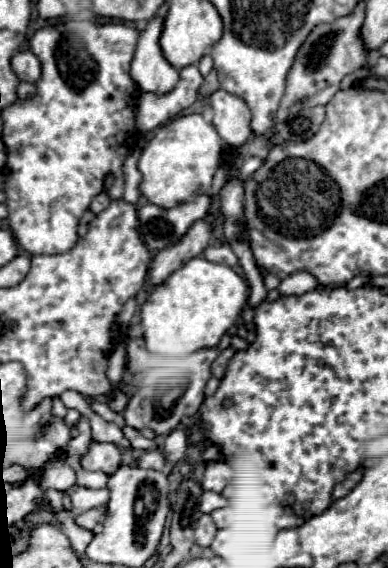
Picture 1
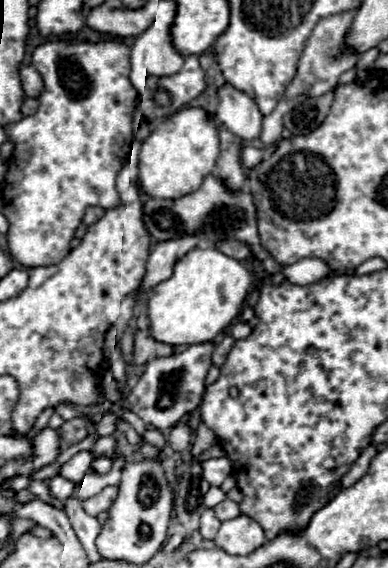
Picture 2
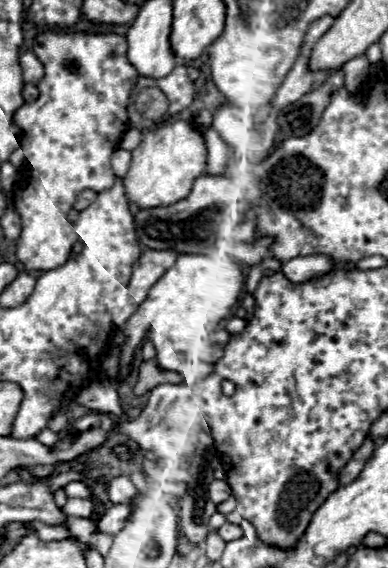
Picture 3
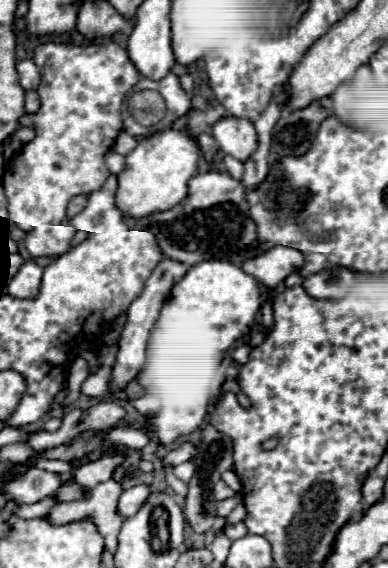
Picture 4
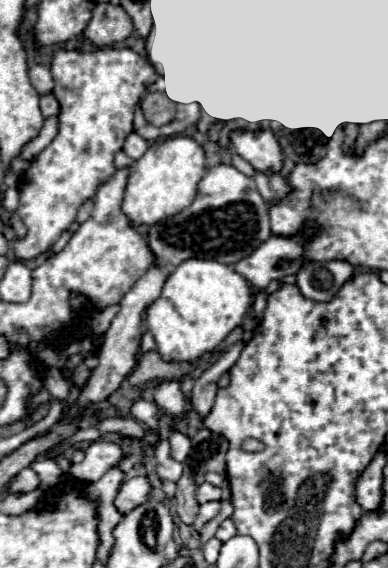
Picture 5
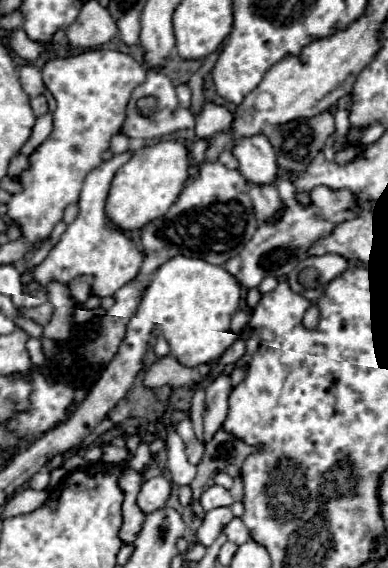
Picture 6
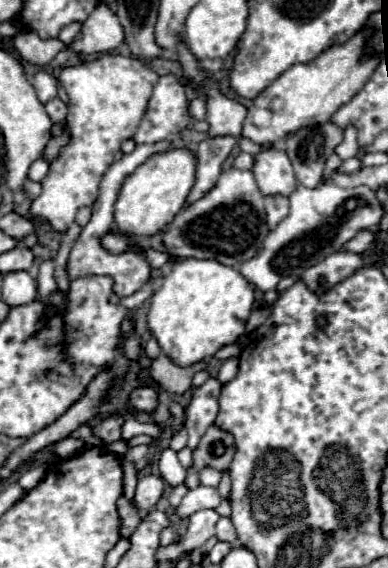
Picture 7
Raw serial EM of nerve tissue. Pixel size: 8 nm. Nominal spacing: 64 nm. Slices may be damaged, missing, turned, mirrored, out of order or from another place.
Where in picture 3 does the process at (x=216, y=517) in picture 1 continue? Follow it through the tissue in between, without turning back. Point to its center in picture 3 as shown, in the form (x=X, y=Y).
(x=228, y=532)

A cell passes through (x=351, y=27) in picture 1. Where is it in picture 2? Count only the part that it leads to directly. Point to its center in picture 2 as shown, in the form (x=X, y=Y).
(x=323, y=62)

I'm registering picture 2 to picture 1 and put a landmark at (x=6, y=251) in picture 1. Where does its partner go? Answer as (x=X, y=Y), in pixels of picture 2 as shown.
(x=3, y=263)

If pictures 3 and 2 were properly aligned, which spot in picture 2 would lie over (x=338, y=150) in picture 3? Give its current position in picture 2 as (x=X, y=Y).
(x=346, y=153)

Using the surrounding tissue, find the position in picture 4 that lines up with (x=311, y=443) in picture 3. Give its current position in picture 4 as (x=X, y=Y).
(x=328, y=459)

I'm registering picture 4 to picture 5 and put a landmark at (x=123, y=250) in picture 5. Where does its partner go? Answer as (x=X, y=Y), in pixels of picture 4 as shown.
(x=135, y=251)

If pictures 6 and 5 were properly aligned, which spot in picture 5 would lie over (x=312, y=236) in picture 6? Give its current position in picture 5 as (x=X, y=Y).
(x=324, y=238)

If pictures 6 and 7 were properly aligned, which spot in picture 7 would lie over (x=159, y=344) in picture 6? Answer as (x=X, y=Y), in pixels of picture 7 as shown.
(x=147, y=342)

